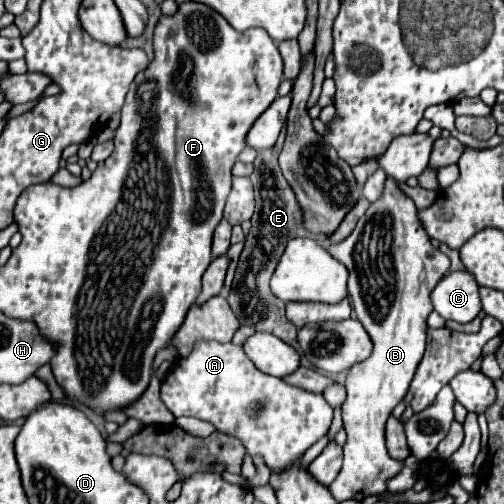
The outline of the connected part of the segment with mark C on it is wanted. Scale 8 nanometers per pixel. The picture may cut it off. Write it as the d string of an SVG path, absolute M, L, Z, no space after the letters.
M449 272L437 282L431 292L431 302L435 312L439 312L445 320L455 322L471 322L479 310L479 284L469 276L469 272Z

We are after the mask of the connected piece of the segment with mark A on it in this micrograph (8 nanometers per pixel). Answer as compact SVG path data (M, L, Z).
M197 342L187 358L179 358L171 374L161 384L161 400L175 416L193 416L211 422L219 432L235 436L243 442L247 456L261 456L271 470L271 474L283 472L289 464L299 460L309 446L321 440L331 426L333 410L321 394L305 392L287 384L283 378L263 374L235 344L219 342Z

